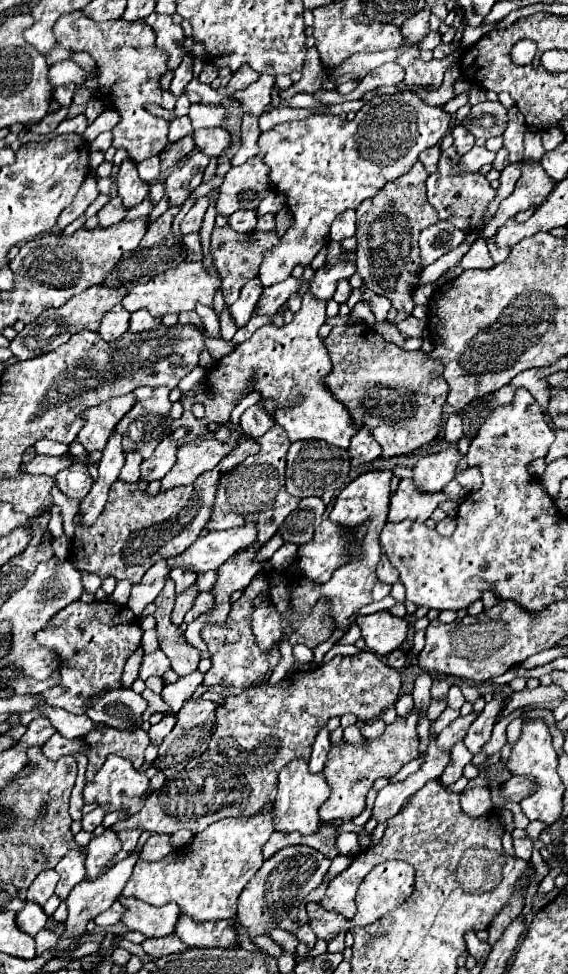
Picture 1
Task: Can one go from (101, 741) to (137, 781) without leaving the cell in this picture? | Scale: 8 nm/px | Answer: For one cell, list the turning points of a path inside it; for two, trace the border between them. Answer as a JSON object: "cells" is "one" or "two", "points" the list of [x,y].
{"cells":"two","points":[[87,782],[93,780],[94,775],[105,763],[106,757],[111,754],[129,759],[136,769],[141,770]]}

